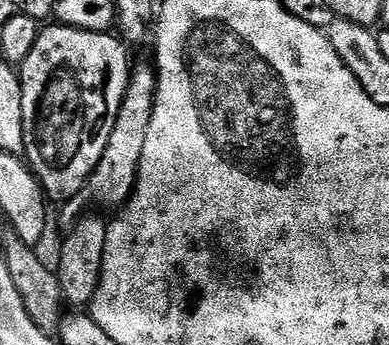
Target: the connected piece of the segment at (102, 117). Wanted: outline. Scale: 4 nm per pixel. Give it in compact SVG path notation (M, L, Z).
M50 23L50 26L43 28L36 39L36 47L32 47L32 52L28 54L28 59L20 66L20 76L22 79L22 94L24 95L24 147L26 148L24 157L34 176L42 183L43 190L47 198L58 200L58 203L65 203L71 197L79 196L86 188L86 182L90 180L94 173L94 168L100 163L100 155L104 155L104 147L108 147L108 135L112 135L112 127L116 123L116 115L124 103L126 88L130 82L130 70L132 60L128 54L127 46L113 32L93 33L92 31L80 31L67 25Z

